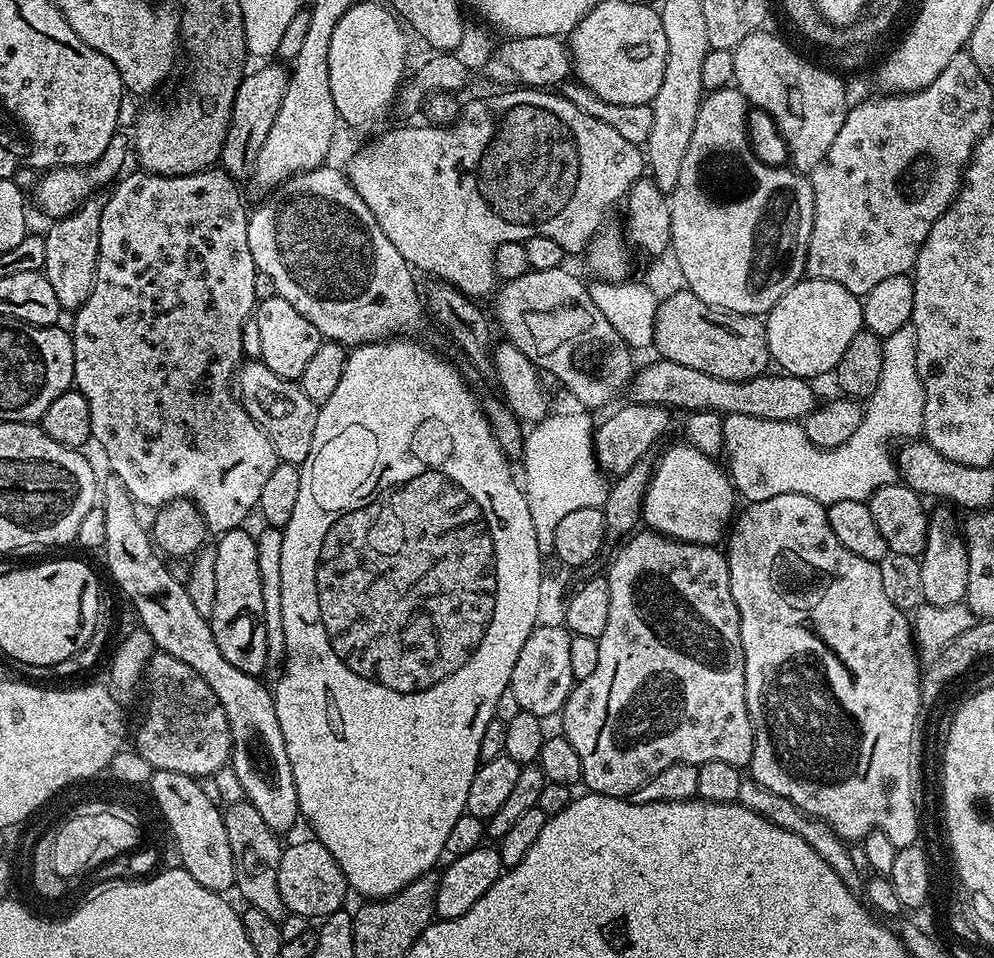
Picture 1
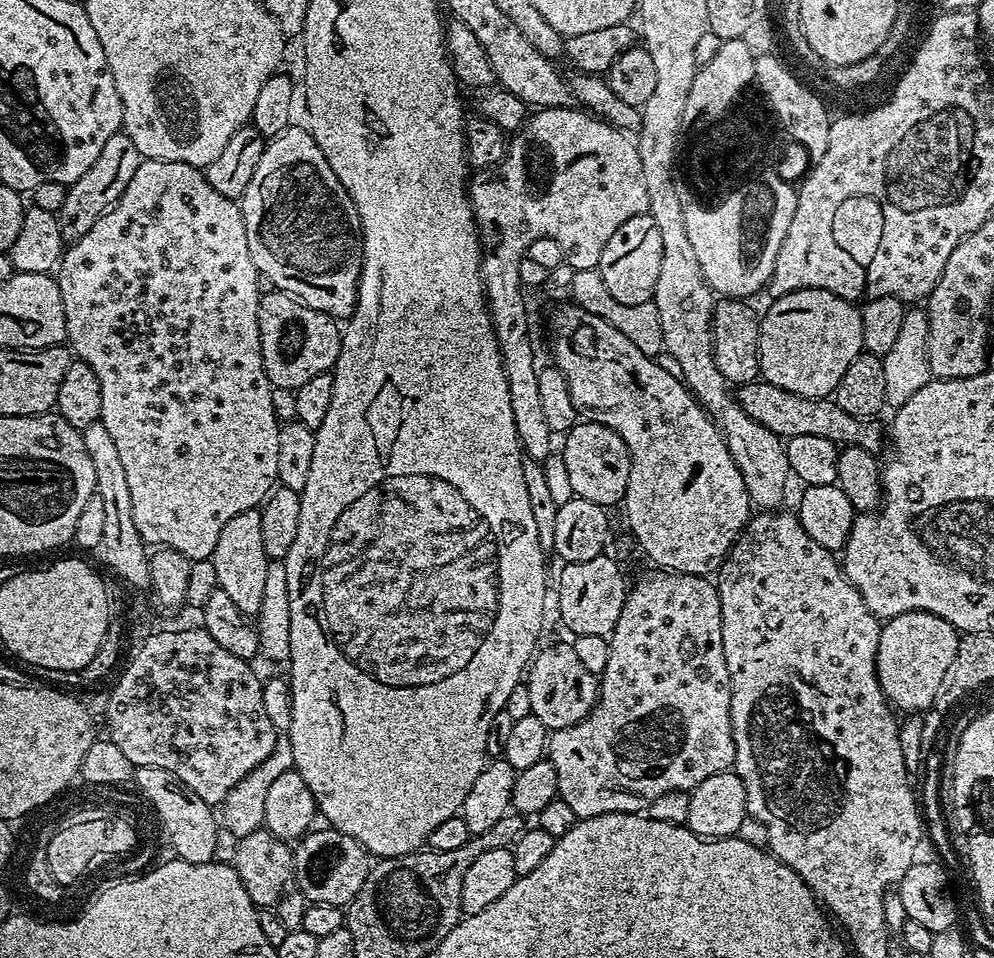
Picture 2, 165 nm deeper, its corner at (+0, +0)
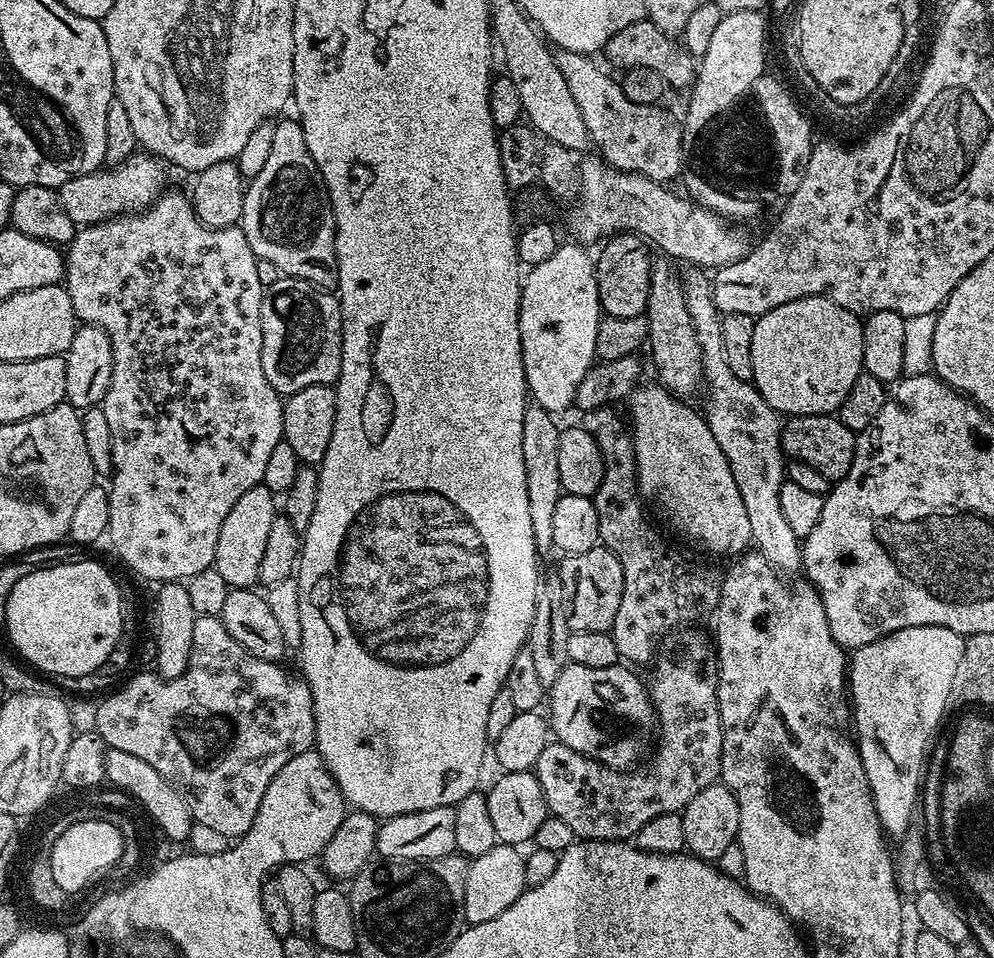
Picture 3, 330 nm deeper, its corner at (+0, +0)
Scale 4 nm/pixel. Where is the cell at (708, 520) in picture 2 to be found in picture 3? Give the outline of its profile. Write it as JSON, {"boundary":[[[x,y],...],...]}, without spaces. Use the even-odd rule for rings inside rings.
{"boundary":[[[659,383],[646,384],[637,387],[630,397],[630,404],[633,404],[630,431],[636,455],[636,484],[641,497],[645,501],[653,500],[682,535],[700,542],[708,551],[729,556],[746,552],[752,542],[746,505],[742,503],[742,494],[738,494],[734,474],[730,474],[726,454],[722,454],[722,446],[718,446],[718,438],[714,438],[707,419],[688,405],[691,403],[673,396]]]}

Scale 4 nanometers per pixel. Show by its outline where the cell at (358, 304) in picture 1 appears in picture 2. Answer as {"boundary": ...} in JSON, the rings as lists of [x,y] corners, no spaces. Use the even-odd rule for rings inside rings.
{"boundary":[[[289,126],[265,143],[262,158],[254,170],[254,178],[250,178],[250,186],[246,186],[238,203],[246,226],[246,246],[250,246],[250,258],[254,262],[257,272],[271,277],[277,290],[288,293],[295,300],[301,300],[306,306],[310,306],[322,314],[333,318],[347,318],[352,315],[352,309],[356,306],[356,287],[360,281],[362,258],[364,257],[364,242],[360,234],[358,210],[354,210],[354,202],[350,198],[350,194],[346,194],[346,186],[342,186],[342,182],[338,182],[338,174],[334,174],[334,170],[330,170],[330,162],[326,162],[322,150],[318,150],[318,142],[314,142],[312,133],[308,131],[307,127]]]}

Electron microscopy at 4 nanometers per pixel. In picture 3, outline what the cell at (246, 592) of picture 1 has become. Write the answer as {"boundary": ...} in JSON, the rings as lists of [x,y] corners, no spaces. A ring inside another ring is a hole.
{"boundary":[[[267,483],[255,484],[226,514],[226,522],[222,522],[222,530],[218,530],[218,550],[214,567],[222,578],[226,578],[229,589],[252,588],[258,581],[258,566],[262,566],[262,553],[266,546],[266,538],[270,534],[270,524],[278,515],[278,500],[272,497]]]}

